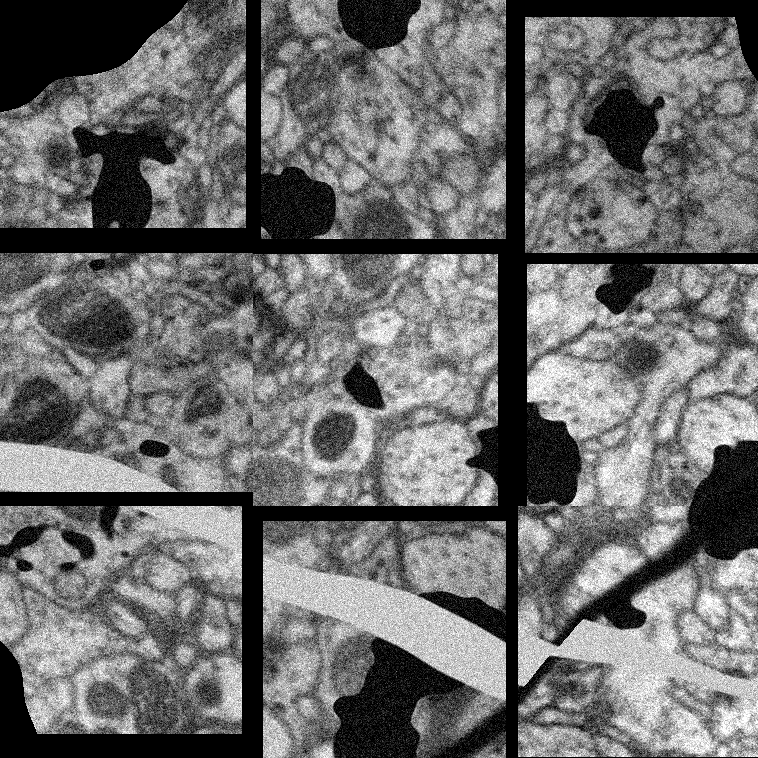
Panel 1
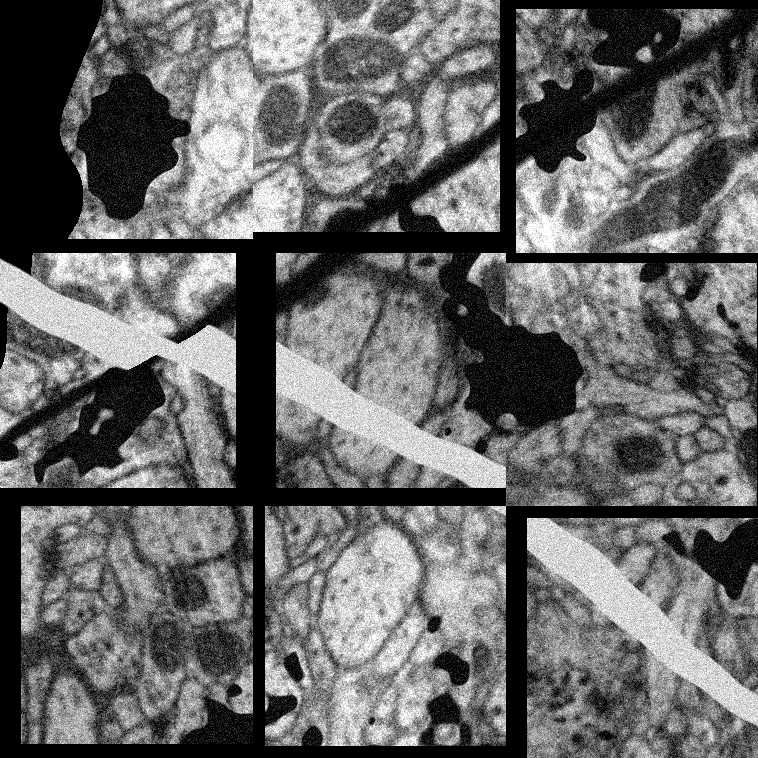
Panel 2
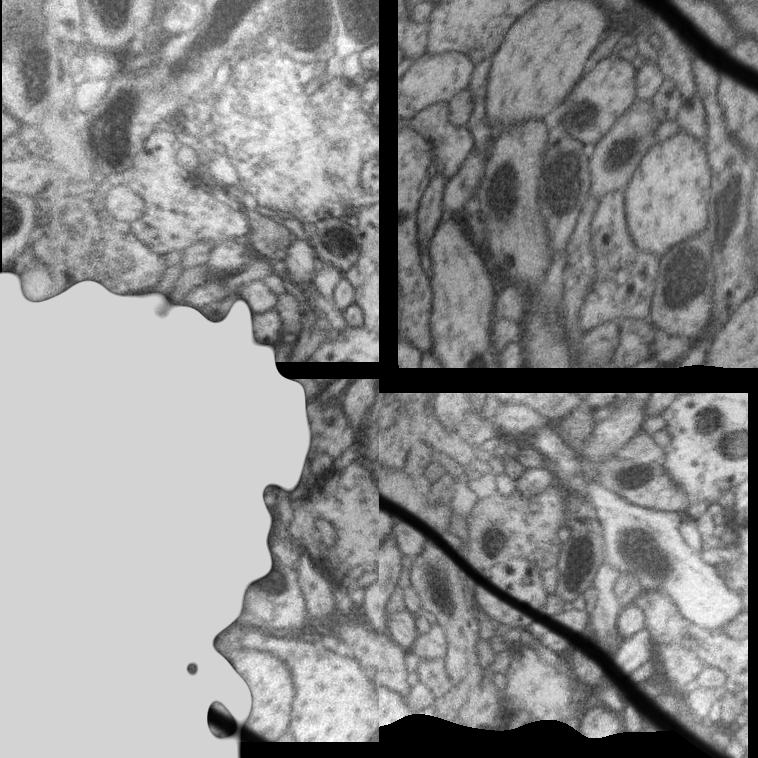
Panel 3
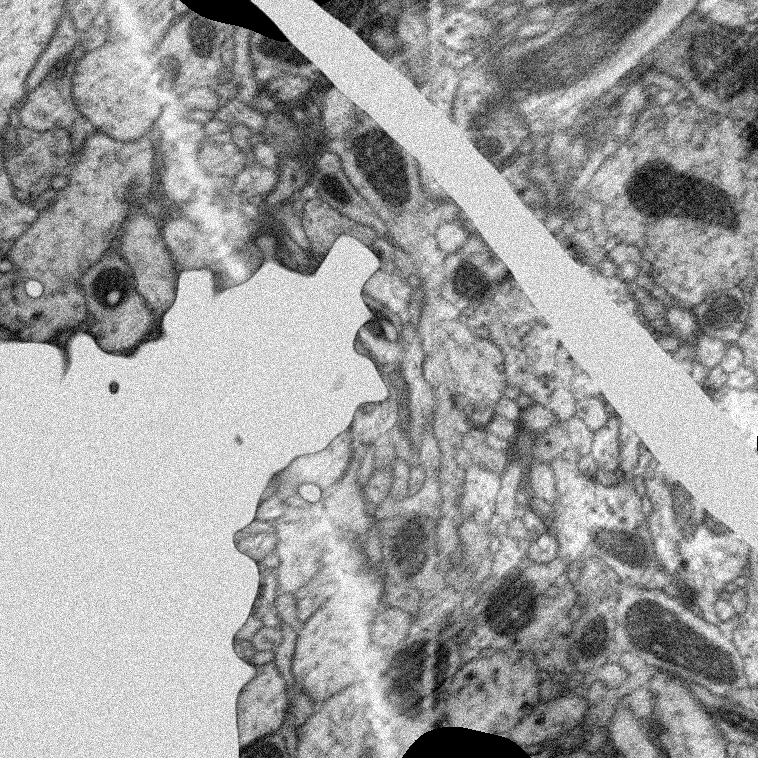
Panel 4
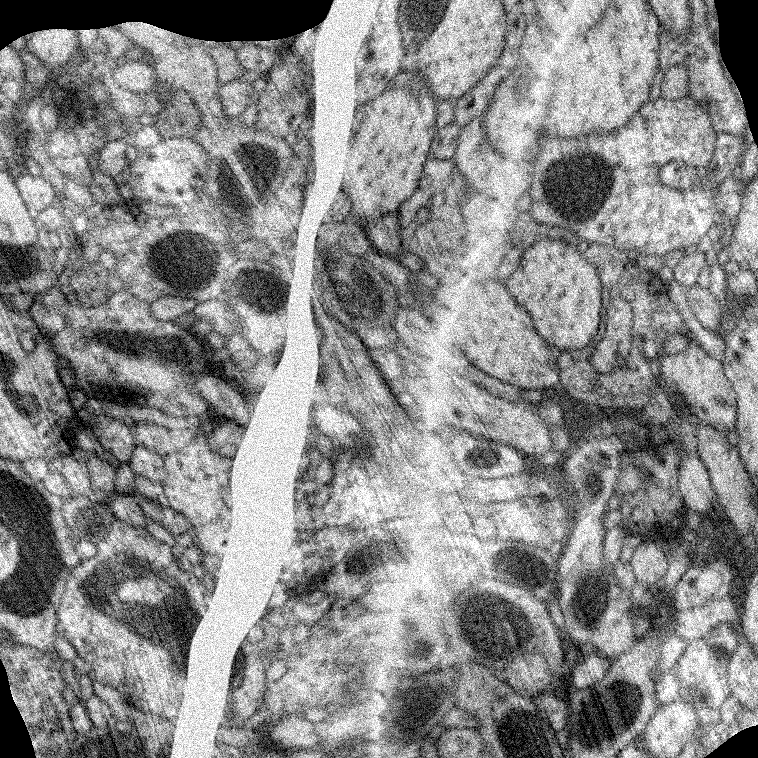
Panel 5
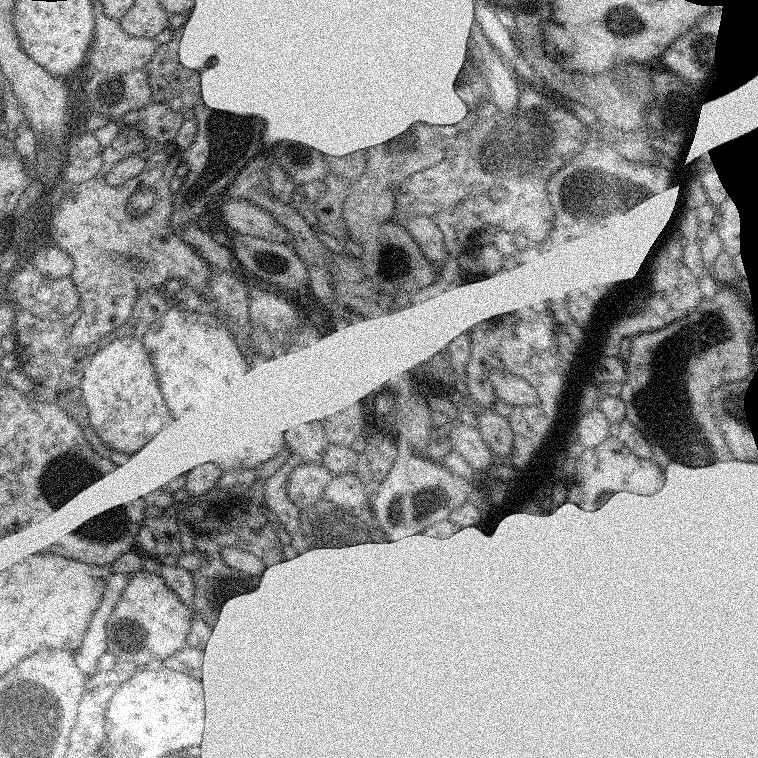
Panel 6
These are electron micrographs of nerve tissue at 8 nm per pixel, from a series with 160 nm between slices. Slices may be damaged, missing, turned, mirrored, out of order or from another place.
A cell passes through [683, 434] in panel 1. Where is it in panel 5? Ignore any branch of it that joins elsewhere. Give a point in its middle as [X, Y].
[465, 42]

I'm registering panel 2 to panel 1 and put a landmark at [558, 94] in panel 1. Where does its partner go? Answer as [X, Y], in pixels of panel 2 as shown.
[693, 739]

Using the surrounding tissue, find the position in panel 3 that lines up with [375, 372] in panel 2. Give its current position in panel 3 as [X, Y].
[324, 709]

